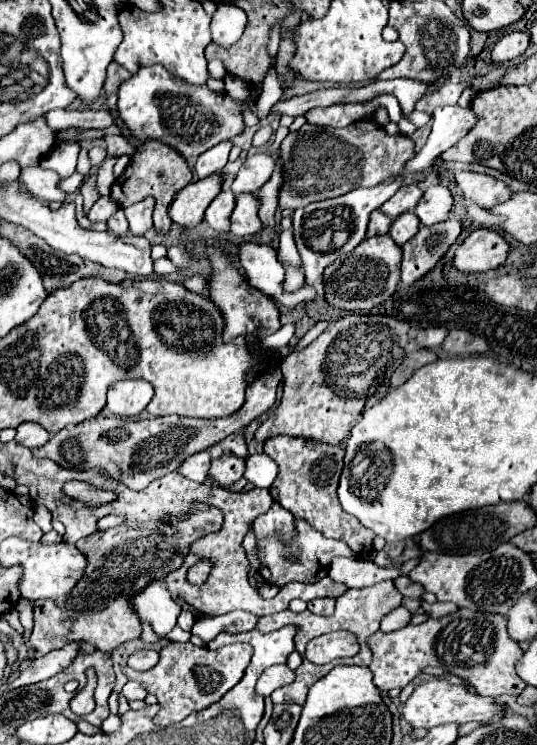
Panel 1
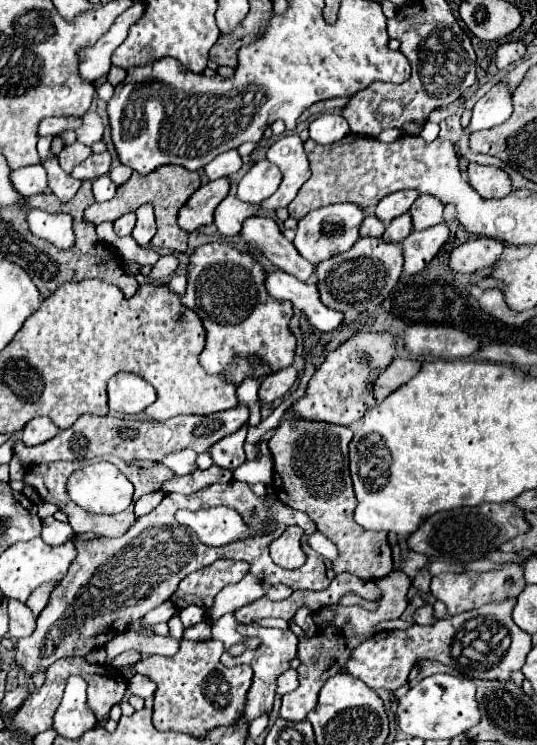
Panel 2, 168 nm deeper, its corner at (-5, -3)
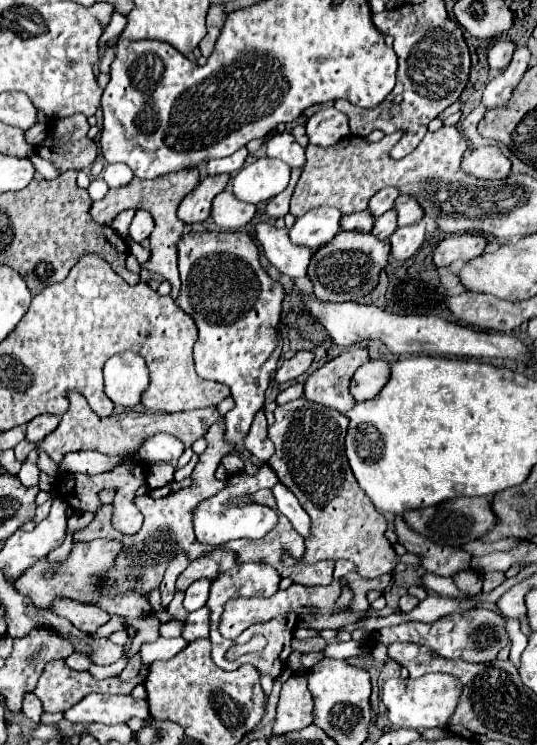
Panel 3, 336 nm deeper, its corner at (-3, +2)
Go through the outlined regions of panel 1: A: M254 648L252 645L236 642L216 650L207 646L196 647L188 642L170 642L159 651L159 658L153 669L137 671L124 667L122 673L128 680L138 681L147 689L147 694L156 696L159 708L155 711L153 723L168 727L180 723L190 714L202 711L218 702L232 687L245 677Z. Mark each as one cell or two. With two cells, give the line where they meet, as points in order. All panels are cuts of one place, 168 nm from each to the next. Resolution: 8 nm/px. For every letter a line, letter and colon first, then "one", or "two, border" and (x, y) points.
A: one

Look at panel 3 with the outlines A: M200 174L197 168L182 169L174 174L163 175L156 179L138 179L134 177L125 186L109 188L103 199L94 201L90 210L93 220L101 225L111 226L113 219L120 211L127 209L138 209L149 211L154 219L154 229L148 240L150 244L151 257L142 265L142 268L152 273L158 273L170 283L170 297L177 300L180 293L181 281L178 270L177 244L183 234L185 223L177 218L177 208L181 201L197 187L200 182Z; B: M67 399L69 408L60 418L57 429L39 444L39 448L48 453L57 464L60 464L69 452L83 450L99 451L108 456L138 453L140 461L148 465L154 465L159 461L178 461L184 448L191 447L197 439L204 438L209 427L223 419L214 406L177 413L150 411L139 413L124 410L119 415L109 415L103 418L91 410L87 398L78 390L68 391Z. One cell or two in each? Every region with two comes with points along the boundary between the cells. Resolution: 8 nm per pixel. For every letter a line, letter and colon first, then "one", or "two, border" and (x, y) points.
A: one
B: two, border (184, 447), (172, 434), (156, 432), (147, 436), (138, 445), (138, 452)

